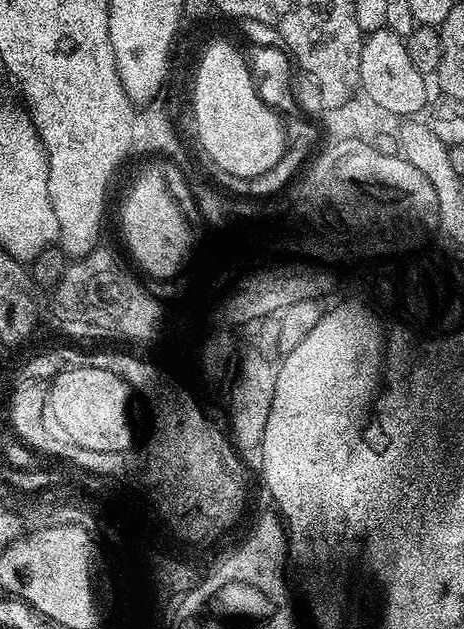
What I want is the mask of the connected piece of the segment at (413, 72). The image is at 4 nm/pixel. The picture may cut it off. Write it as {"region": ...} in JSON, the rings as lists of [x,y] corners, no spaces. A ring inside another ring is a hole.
{"region":[[[387,30],[367,33],[360,59],[360,88],[363,95],[373,99],[382,112],[390,110],[392,113],[423,113],[423,108],[425,111],[430,100],[424,80],[425,73],[420,72],[418,66],[414,66],[414,62],[410,62],[410,54],[401,37]]]}

